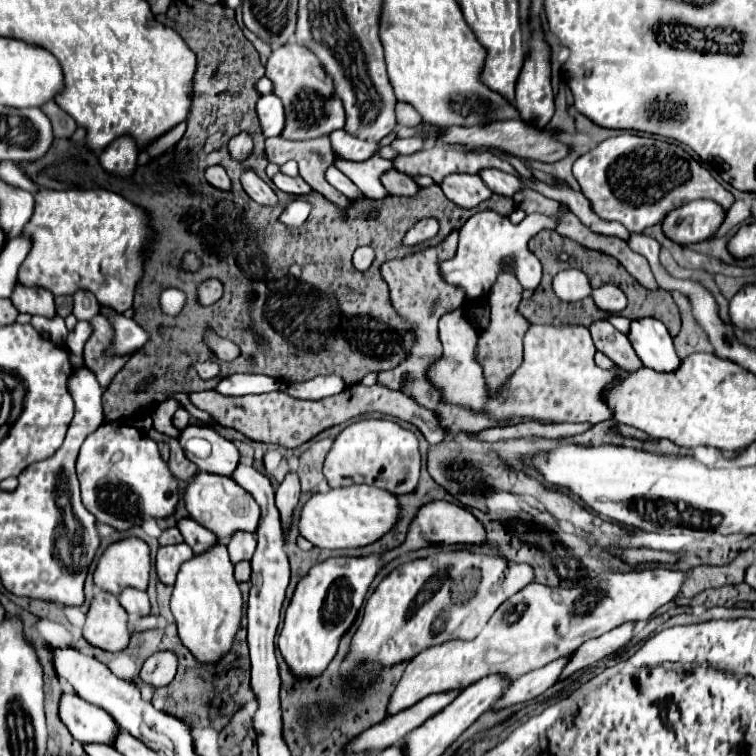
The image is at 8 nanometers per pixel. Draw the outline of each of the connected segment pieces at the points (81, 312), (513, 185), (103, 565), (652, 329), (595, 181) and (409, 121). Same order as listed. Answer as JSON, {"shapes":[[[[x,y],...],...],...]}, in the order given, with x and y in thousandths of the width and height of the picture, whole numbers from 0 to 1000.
{"shapes":[[[[99,385],[97,388],[97,417],[104,425],[118,425],[131,414],[131,398],[120,385]]],[[[660,224],[634,226],[634,234],[642,239],[642,245],[652,255],[660,255],[660,258],[668,258],[668,261],[679,261],[679,255],[687,253],[687,247],[692,247],[692,242],[684,234],[679,234],[673,229],[665,229]]],[[[168,710],[147,718],[134,731],[123,769],[128,776],[149,787],[155,787],[168,774],[192,782],[197,771],[197,755],[197,721],[184,710]]],[[[861,419],[837,422],[829,446],[853,485],[866,491],[893,491],[898,483],[890,448],[874,425]]],[[[824,176],[800,184],[761,213],[758,231],[776,263],[782,263],[787,282],[803,292],[824,295],[829,306],[851,306],[876,294],[886,279],[901,274],[906,266],[943,263],[959,276],[972,266],[970,258],[911,202],[888,187],[858,179]]],[[[528,134],[522,147],[525,147],[525,163],[528,163],[528,165],[546,168],[546,165],[554,165],[554,160],[557,160],[557,152],[554,152],[552,144],[549,144],[546,139],[541,139],[541,136]]]]}

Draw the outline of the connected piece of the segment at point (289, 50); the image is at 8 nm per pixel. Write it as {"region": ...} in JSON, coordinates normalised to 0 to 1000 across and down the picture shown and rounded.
{"region":[[[377,57],[358,67],[353,78],[353,97],[364,110],[364,126],[369,126],[380,142],[380,173],[372,181],[385,187],[414,184],[435,179],[456,165],[456,147],[446,128],[440,128],[438,102],[430,97],[422,78],[396,57]]]}

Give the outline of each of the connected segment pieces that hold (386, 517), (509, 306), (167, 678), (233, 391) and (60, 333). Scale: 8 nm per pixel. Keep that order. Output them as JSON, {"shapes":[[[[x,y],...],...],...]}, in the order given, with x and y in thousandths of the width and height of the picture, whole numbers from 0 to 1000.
{"shapes":[[[[491,642],[443,644],[433,652],[414,652],[398,671],[393,689],[396,708],[411,716],[417,724],[430,726],[462,726],[499,716],[525,689],[528,671],[520,652]]],[[[663,364],[660,374],[655,374],[652,380],[652,443],[636,443],[631,459],[631,475],[639,483],[649,520],[660,517],[671,496],[676,496],[692,475],[692,438],[697,438],[700,425],[684,411],[687,398],[689,398],[689,377],[681,369],[681,364]]],[[[208,861],[202,864],[187,885],[187,898],[202,909],[224,906],[234,890],[237,869],[231,861]]],[[[313,493],[292,501],[287,517],[295,522],[329,522],[329,520],[348,520],[364,517],[366,504],[353,496],[332,496],[332,493]]],[[[44,417],[44,419],[41,419],[41,430],[49,433],[49,438],[52,438],[60,448],[67,448],[70,454],[86,456],[86,448],[89,448],[89,433],[86,433],[83,419],[78,419],[78,417],[73,417],[73,419]]]]}

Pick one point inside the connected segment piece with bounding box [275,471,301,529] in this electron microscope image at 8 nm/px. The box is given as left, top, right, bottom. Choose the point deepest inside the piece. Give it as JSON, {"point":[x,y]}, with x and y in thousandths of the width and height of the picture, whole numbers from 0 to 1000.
{"point":[381,652]}

